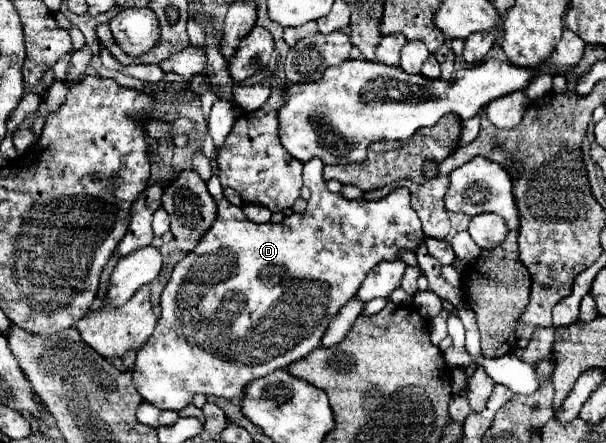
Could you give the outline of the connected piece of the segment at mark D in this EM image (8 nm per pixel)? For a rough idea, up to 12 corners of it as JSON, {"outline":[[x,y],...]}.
{"outline":[[405,188],[227,202],[175,266],[133,384],[237,400],[424,239]]}

